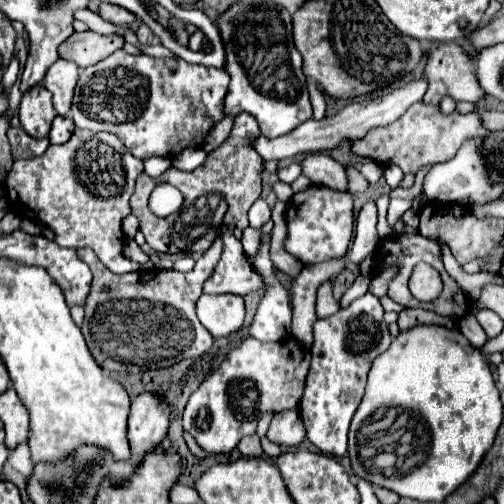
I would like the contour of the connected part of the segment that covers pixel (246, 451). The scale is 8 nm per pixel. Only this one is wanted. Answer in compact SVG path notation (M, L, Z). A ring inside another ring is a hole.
M254 434L254 436L246 436L240 440L238 444L238 450L244 458L258 458L262 456L262 446L260 446L260 438Z

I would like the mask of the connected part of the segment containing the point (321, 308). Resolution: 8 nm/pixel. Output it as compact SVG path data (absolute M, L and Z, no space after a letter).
M326 280L326 282L318 288L318 302L316 302L318 318L328 318L328 316L332 316L338 308L340 308L340 304L338 304L338 300L334 300L334 296L332 296L332 280Z

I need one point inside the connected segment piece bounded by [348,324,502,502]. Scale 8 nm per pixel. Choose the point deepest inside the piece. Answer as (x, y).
(429, 369)

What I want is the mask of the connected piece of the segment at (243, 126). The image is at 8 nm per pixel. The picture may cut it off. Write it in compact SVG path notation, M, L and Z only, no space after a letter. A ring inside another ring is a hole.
M240 114L234 120L232 134L212 150L206 158L206 162L190 172L182 172L178 168L168 168L162 176L150 178L146 174L140 174L136 180L136 190L134 196L130 198L130 208L132 214L140 220L140 232L144 234L148 246L156 252L166 252L166 254L190 254L190 252L206 252L212 242L214 242L214 226L210 222L210 196L220 194L228 202L228 212L224 214L222 224L234 222L236 216L236 228L244 230L248 228L248 210L254 204L254 200L260 198L260 174L262 174L262 158L254 148L250 148L250 140L254 140L260 134L258 122L250 114ZM158 184L172 184L176 186L182 196L184 204L178 214L170 214L166 218L158 218L150 212L148 208L148 198L150 190L154 190Z

